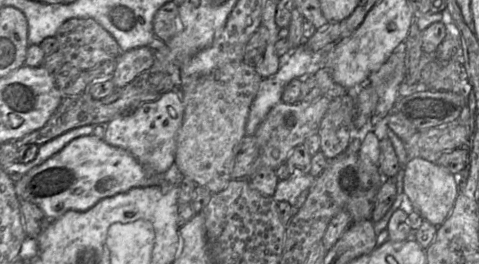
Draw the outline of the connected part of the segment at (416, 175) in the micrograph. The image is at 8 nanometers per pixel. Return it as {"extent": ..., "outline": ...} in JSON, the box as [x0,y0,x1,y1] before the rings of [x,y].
{"extent":[403,158,458,226],"outline":[[[413,158],[405,165],[403,190],[406,206],[418,212],[425,221],[441,226],[451,214],[458,196],[458,177],[436,162]]]}

